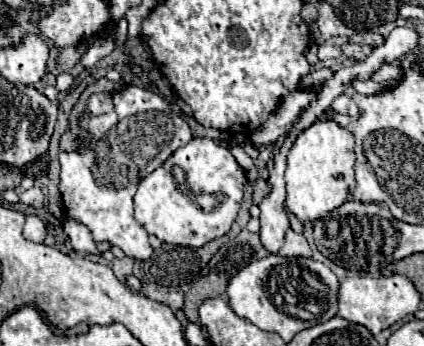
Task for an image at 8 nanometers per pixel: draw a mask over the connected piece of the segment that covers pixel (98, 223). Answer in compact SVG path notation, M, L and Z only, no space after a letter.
M127 86L113 94L115 108L105 116L81 116L89 142L81 152L61 152L61 182L59 192L67 216L85 224L95 242L119 246L135 260L147 260L153 248L145 228L133 218L133 196L137 184L159 168L177 148L193 140L191 128L179 118L167 102L151 90Z

